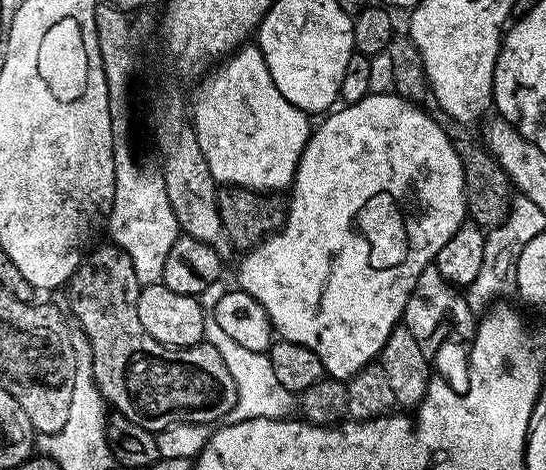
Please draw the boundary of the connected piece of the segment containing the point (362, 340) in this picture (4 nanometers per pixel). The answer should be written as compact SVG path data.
M395 92L369 93L363 100L342 105L340 108L342 110L334 109L326 113L320 119L321 127L318 130L316 127L310 133L293 177L291 193L287 198L285 222L276 234L264 238L242 257L245 259L241 262L239 286L251 296L255 296L259 304L263 304L278 339L303 344L303 348L311 348L311 352L319 356L328 377L348 380L380 355L383 344L387 344L392 330L405 317L407 300L411 296L411 288L415 288L415 280L419 280L419 272L434 265L439 248L443 248L443 244L447 244L447 240L451 240L451 236L459 232L461 225L467 221L467 215L463 164L457 155L454 139L449 139L448 132L425 111L425 108L417 104L411 105L406 98L400 98Z

